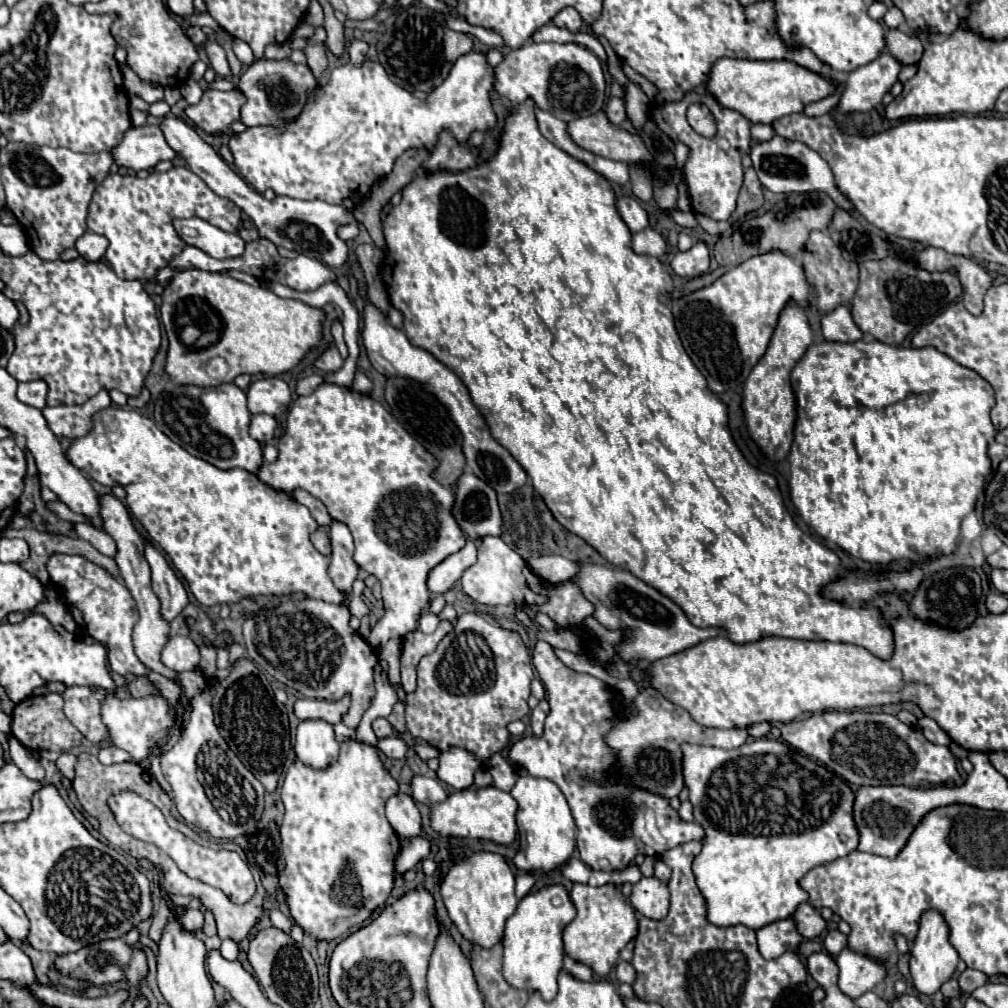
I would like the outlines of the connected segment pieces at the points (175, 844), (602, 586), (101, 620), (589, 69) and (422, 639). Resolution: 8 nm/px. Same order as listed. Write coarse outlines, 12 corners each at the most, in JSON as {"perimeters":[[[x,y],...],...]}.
{"perimeters":[[[131,791],[109,807],[129,835],[155,843],[189,877],[233,903],[255,895],[247,863],[171,829]],[[581,563],[573,577],[623,659],[657,661],[725,633],[695,627],[629,571]],[[53,555],[51,581],[113,673],[145,675],[129,589],[79,555]],[[527,43],[495,67],[511,103],[563,121],[605,105],[599,57]],[[441,621],[429,635],[415,629],[403,637],[401,683],[405,693],[417,689],[415,669],[451,631]]]}

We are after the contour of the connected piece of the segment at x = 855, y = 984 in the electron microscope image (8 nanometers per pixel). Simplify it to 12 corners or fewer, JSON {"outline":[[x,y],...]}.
{"outline":[[849,947],[837,955],[839,989],[859,999],[887,977],[885,963]]}

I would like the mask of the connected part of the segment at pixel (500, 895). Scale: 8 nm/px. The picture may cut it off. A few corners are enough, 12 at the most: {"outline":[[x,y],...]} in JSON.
{"outline":[[467,849],[441,881],[451,921],[493,947],[517,909],[503,855]]}

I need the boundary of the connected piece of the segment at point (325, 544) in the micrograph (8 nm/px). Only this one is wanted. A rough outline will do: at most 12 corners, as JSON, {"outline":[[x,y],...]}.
{"outline":[[323,529],[311,535],[311,543],[321,555],[331,555],[329,535]]}

